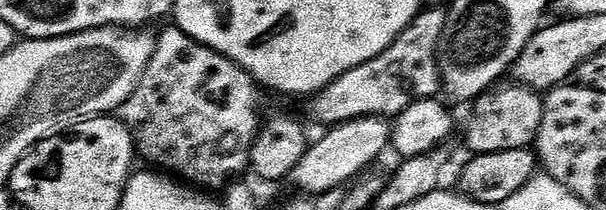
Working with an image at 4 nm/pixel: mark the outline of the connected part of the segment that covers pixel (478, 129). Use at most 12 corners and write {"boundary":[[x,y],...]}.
{"boundary":[[508,83],[471,102],[469,154],[527,149],[544,97]]}

